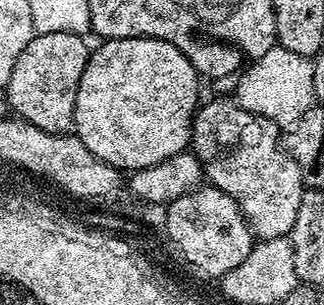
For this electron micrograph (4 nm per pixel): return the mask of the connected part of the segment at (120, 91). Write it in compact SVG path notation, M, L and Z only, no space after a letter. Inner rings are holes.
M106 39L100 45L102 47L98 51L96 48L90 54L75 93L75 109L73 110L71 131L76 139L81 141L96 159L101 159L107 165L118 168L125 173L132 173L151 165L159 165L159 161L163 161L167 157L175 157L179 152L186 150L191 143L193 116L199 106L199 98L197 99L199 76L188 57L167 39Z

